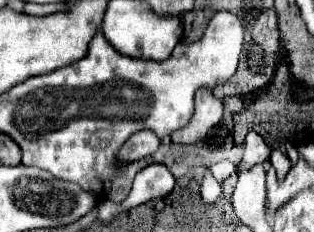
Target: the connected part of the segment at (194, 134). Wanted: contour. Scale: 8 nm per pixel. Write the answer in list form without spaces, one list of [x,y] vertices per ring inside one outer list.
[[[197,91],[195,93],[195,113],[185,129],[173,131],[171,141],[191,145],[207,137],[207,131],[215,127],[223,117],[223,105],[211,93]]]

